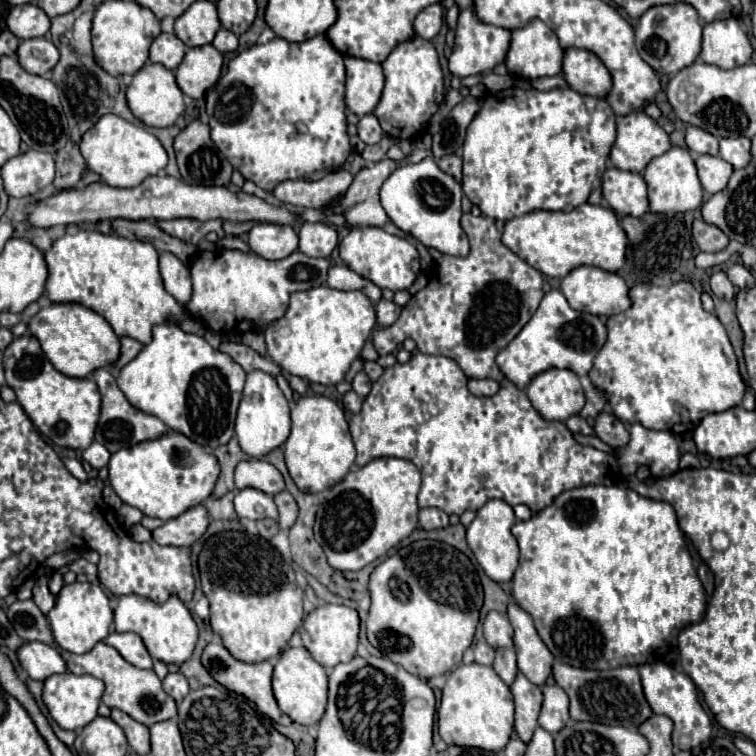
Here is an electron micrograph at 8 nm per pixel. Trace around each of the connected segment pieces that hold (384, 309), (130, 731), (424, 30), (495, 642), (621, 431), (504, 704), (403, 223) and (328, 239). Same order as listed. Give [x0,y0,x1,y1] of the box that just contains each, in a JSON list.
[[375,298,401,326],[111,710,151,754],[415,4,443,40],[483,610,513,648],[593,412,629,448],[437,664,513,752],[381,156,469,256],[299,222,337,258]]

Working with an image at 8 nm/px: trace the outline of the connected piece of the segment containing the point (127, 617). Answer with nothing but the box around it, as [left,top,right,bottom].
[115,594,197,664]

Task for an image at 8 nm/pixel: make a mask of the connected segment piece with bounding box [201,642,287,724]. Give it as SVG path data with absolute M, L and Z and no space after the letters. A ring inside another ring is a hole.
M211 642L207 644L207 648L203 650L201 662L205 664L205 668L209 668L209 674L227 690L237 692L245 698L249 698L251 702L255 702L259 706L259 712L269 716L271 720L283 724L287 722L287 718L283 716L283 712L279 710L275 696L273 696L273 688L271 688L271 674L273 674L273 666L269 662L257 662L257 664L247 664L247 662L239 662L237 658L233 658L229 654L229 650L221 644L221 642Z

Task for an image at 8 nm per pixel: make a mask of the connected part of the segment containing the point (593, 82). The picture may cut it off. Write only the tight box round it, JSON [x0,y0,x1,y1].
[563,48,611,98]

